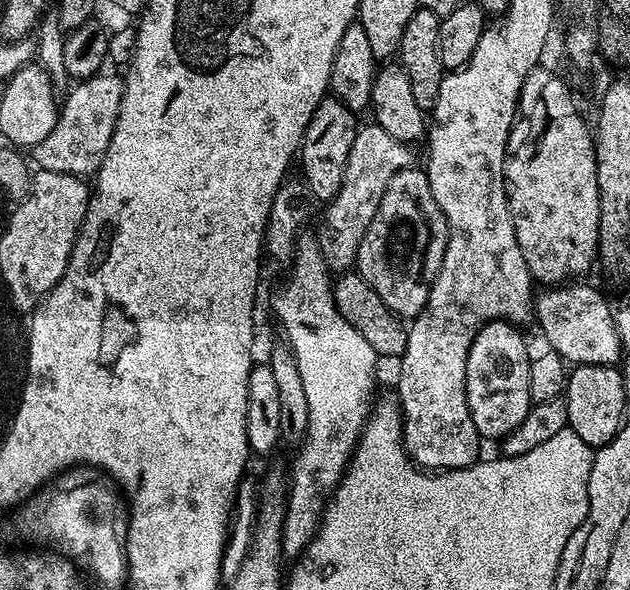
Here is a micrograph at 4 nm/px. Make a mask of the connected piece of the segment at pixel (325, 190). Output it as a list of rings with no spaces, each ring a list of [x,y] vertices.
[[[329,94],[325,99],[319,102],[315,114],[311,114],[311,122],[307,122],[307,130],[301,139],[299,149],[299,164],[301,160],[301,172],[303,183],[307,189],[308,195],[313,196],[320,202],[328,202],[335,198],[339,186],[343,180],[343,170],[347,166],[347,154],[351,154],[351,142],[355,142],[355,134],[359,127],[358,117],[336,96]]]

